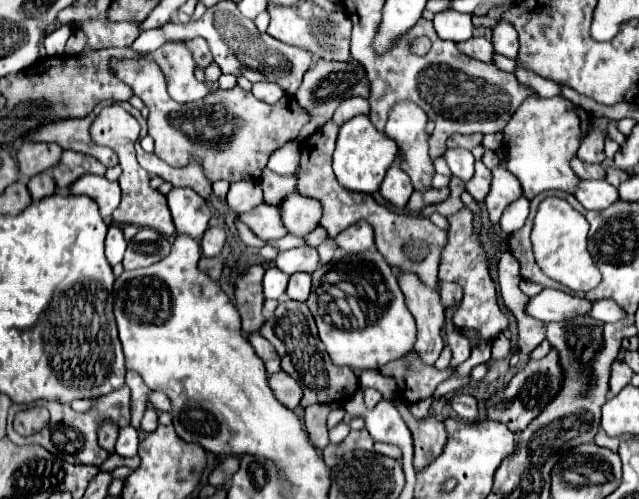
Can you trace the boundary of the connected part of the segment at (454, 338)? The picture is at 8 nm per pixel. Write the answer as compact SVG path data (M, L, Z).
M450 329L450 331L444 331L442 337L444 337L444 343L450 345L450 351L452 351L452 361L450 361L450 365L446 367L448 371L452 371L452 369L456 369L456 365L464 363L464 361L470 357L472 347L470 347L470 341L468 341L462 333L456 333L456 331L452 331L452 329Z

